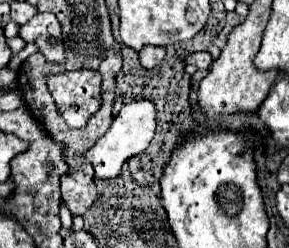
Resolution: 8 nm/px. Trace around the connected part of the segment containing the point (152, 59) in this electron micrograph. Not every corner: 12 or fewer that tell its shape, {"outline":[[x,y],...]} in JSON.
{"outline":[[145,46],[139,52],[141,66],[159,66],[167,50],[163,46]]}

